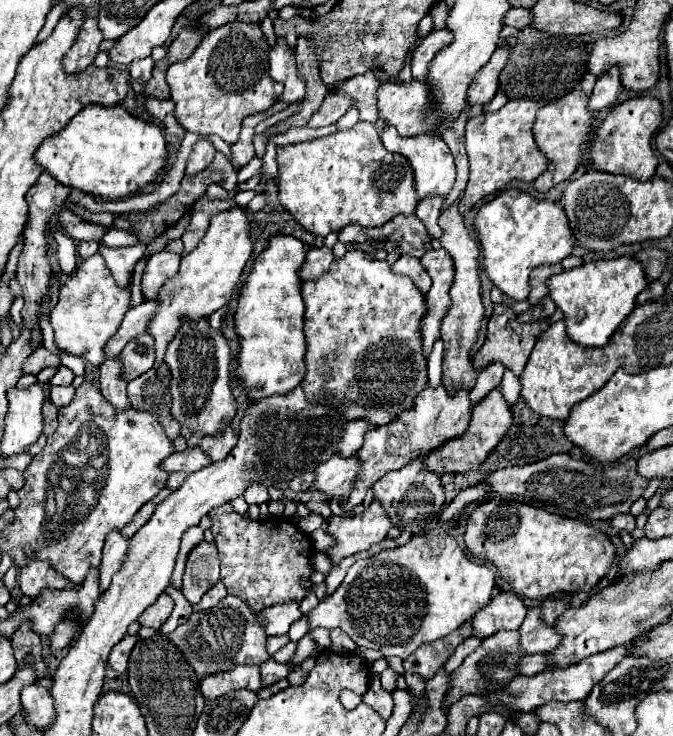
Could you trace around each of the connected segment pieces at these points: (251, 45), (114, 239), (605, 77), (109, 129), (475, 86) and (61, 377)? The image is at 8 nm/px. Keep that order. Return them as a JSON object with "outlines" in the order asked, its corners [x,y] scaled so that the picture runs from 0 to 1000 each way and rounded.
{"outlines":[[[[333,33],[333,38],[321,38],[309,43],[309,49],[300,52],[282,82],[262,84],[250,95],[250,117],[253,117],[253,133],[259,136],[259,158],[262,163],[279,177],[294,179],[300,185],[321,182],[333,193],[348,196],[357,185],[357,168],[366,158],[380,152],[395,152],[407,136],[419,125],[419,114],[401,106],[398,101],[398,60],[386,41],[386,33]]],[[[160,310],[155,323],[152,323],[155,334],[165,337],[178,337],[178,334],[196,334],[202,326],[202,321],[196,321],[196,315],[184,315],[184,313],[169,313],[169,310]]],[[[906,92],[903,98],[889,103],[886,117],[880,122],[880,130],[874,136],[874,149],[877,152],[892,152],[897,147],[906,147],[915,139],[918,122],[921,122],[918,92]]],[[[137,141],[122,147],[95,177],[59,196],[53,223],[101,255],[116,255],[152,272],[178,272],[220,253],[247,220],[247,193],[235,171],[199,160],[181,144]]],[[[755,63],[740,65],[731,73],[728,84],[707,98],[707,103],[704,103],[704,109],[701,109],[698,120],[695,120],[695,133],[692,133],[695,141],[701,141],[701,144],[716,141],[719,144],[719,141],[731,139],[731,133],[734,133],[734,128],[740,122],[740,101],[749,92],[752,79],[755,79]]],[[[89,497],[89,500],[86,500],[86,508],[83,508],[71,522],[74,522],[74,524],[104,524],[104,522],[107,522],[107,516],[110,516],[107,503],[101,503],[101,500]]]]}

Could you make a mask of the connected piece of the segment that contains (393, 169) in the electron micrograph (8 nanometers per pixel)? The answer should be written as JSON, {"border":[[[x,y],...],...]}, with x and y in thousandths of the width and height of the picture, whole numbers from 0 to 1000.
{"border":[[[532,166],[484,188],[413,198],[413,269],[416,277],[467,321],[502,315],[511,304],[559,310],[591,291],[615,291],[612,228],[600,212],[577,207],[556,168]]]}

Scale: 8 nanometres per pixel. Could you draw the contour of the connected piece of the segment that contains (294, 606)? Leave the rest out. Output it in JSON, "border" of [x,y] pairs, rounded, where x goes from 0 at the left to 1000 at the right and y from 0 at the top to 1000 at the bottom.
{"border":[[[428,818],[428,821],[410,821],[404,826],[395,826],[389,832],[392,840],[392,856],[395,864],[416,864],[425,861],[434,851],[434,845],[440,845],[449,837],[449,832],[443,829],[443,818]]]}

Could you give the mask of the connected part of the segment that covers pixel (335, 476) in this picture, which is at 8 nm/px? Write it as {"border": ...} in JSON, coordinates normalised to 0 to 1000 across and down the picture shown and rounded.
{"border":[[[493,620],[490,625],[484,625],[481,630],[473,630],[467,636],[470,649],[467,649],[461,666],[478,668],[487,682],[496,677],[508,679],[517,674],[532,636],[535,636],[532,620],[523,620],[523,622]]]}

